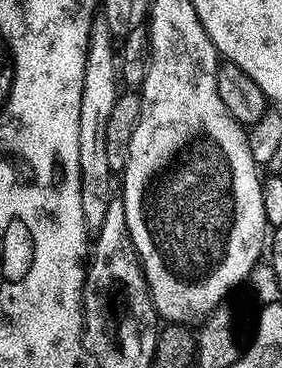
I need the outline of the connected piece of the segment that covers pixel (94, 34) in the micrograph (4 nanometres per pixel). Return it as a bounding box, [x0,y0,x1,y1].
[81,21,121,233]

